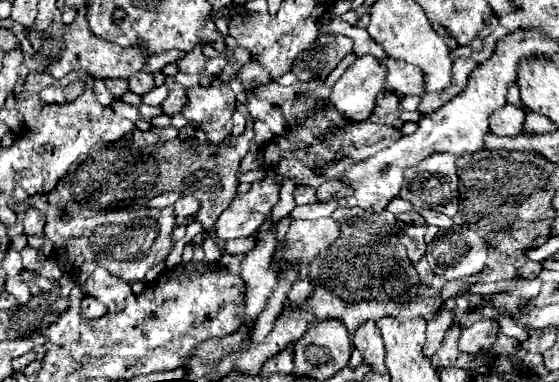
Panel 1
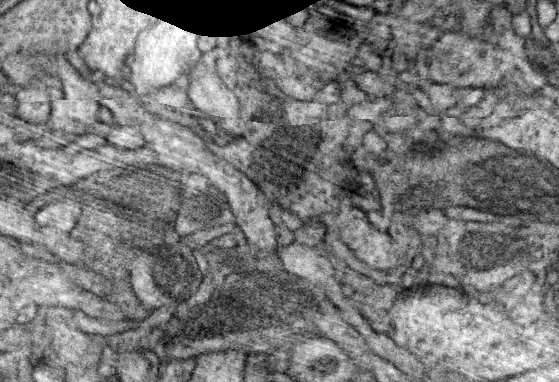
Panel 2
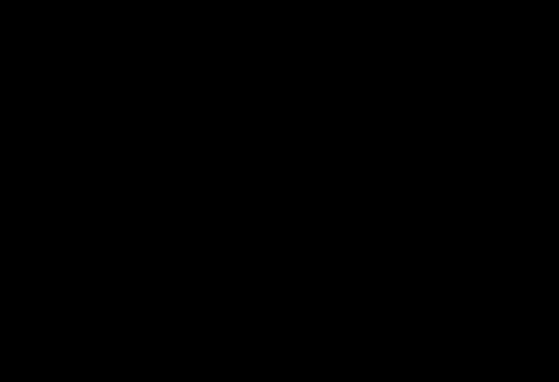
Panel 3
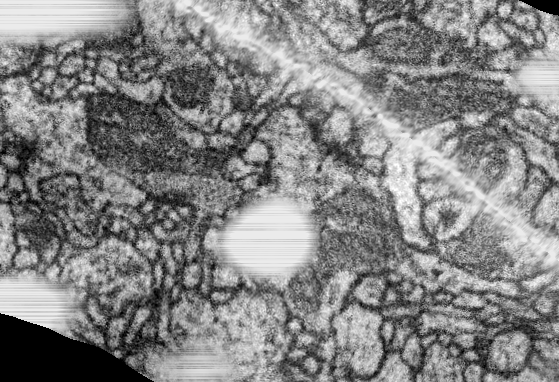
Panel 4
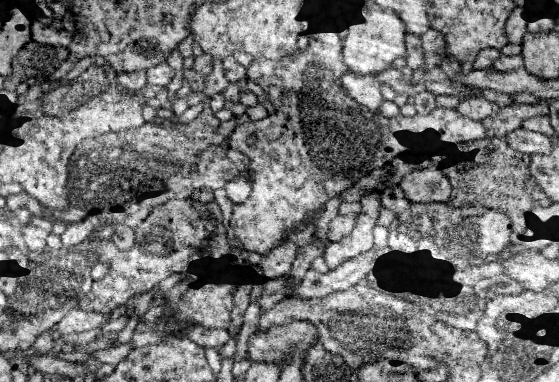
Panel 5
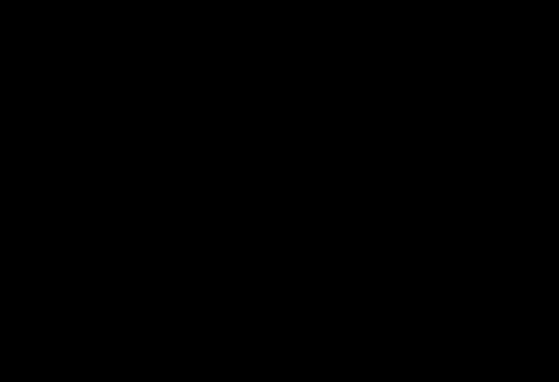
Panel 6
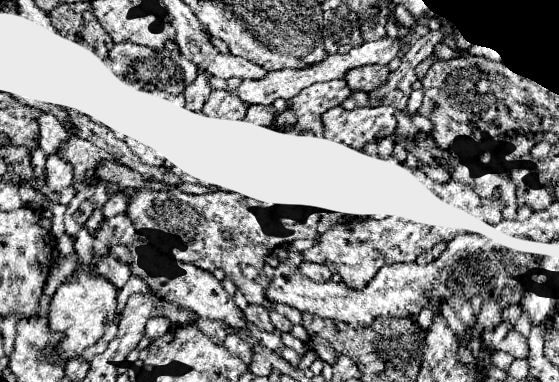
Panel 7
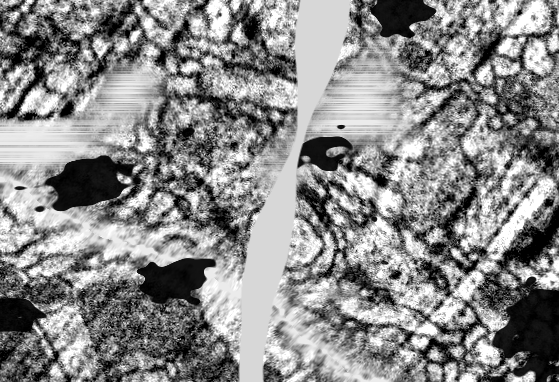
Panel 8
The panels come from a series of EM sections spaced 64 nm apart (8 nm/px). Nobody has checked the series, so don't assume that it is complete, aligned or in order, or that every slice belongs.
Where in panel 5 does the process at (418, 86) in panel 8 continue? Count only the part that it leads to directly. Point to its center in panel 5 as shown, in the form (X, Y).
(134, 81)

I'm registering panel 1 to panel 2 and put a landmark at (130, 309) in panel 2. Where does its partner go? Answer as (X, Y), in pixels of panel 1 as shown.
(487, 276)

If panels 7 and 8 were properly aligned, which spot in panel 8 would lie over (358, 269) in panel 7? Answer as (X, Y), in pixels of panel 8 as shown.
(384, 238)

